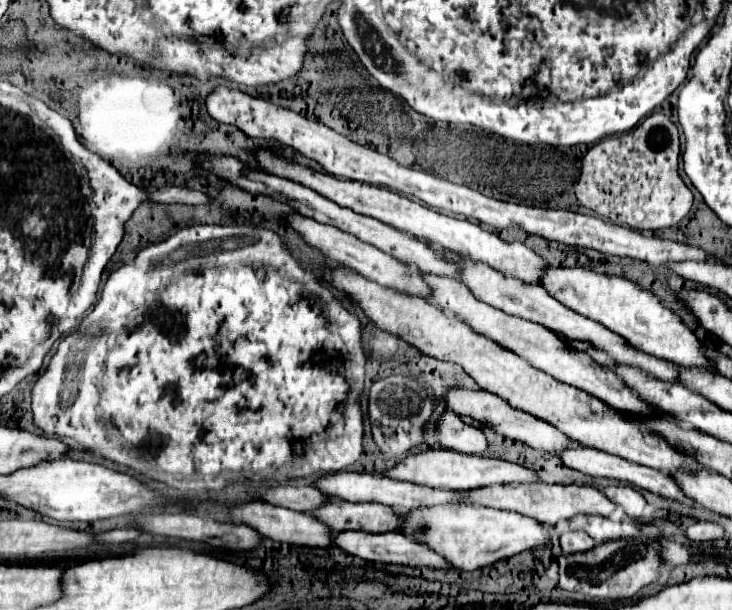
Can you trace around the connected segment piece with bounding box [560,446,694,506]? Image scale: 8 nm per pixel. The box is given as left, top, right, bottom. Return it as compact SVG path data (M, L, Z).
M576 446L576 448L564 450L560 454L560 460L568 468L574 468L574 470L578 470L582 474L588 474L588 476L594 476L594 478L612 478L612 480L618 480L622 484L632 484L632 486L636 486L640 490L654 492L654 494L658 494L662 498L672 498L672 500L678 500L682 504L694 506L692 500L680 490L680 486L676 484L676 480L672 480L672 476L668 476L666 472L660 472L660 470L654 470L654 468L648 468L648 466L642 466L642 464L634 464L634 462L628 462L624 458L618 458L618 456L612 456L612 454L588 448L588 446Z

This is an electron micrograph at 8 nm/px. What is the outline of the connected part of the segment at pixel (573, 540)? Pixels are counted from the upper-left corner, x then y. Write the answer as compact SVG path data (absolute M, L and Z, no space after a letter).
M564 532L560 536L560 546L562 546L562 552L568 556L568 554L576 554L576 552L588 552L596 544L590 536L584 536L584 532Z

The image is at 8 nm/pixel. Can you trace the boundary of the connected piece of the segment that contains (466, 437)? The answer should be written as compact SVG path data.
M446 410L438 418L438 424L444 430L442 448L458 450L464 454L482 454L484 450L488 450L488 440L484 438L482 428L464 424L464 420L460 416L456 416L454 412Z

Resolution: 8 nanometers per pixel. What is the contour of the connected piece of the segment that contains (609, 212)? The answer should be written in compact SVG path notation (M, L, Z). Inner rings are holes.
M656 112L644 118L644 122L636 126L632 132L604 138L586 152L582 160L582 174L574 190L576 198L596 214L610 218L614 224L624 224L634 230L656 230L674 226L692 208L692 192L678 176L678 156L680 156L678 128L674 122L670 122L668 116Z

